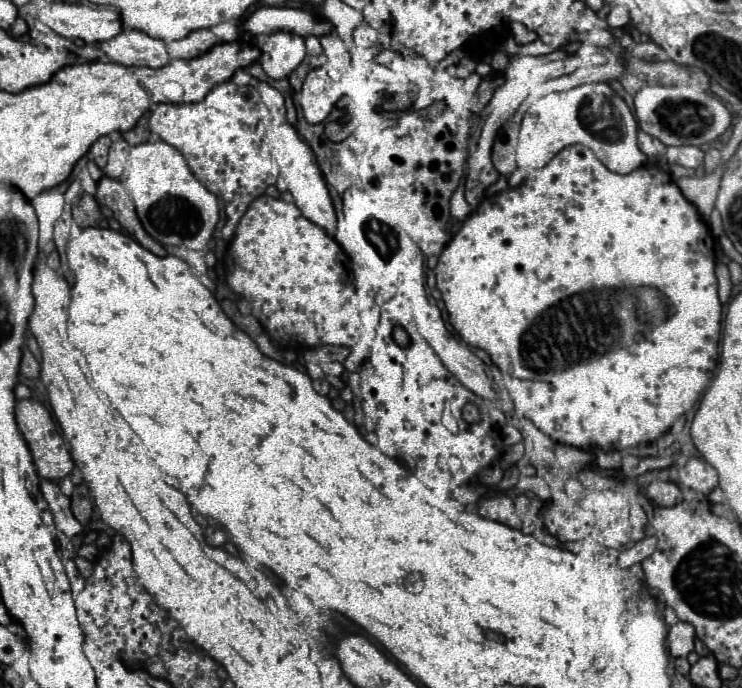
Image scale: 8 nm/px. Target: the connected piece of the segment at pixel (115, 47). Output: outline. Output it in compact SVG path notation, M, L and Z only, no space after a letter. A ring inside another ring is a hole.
M122 30L118 36L108 40L106 54L110 56L110 60L124 66L162 68L170 64L166 42L150 38L140 30Z

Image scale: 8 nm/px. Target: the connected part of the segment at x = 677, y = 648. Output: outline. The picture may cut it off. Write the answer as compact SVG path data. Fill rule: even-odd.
M678 622L670 626L668 630L668 652L672 658L686 658L694 650L694 640L696 640L696 630L688 622Z

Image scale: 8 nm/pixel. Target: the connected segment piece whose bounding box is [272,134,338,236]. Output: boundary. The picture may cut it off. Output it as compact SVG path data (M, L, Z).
M294 134L294 146L274 146L272 148L272 156L274 160L278 162L280 166L280 176L286 180L288 184L288 192L294 196L294 204L300 208L300 212L310 220L314 222L316 226L324 228L330 236L336 234L336 210L334 210L334 204L332 204L332 198L330 198L330 192L326 188L326 182L322 180L322 174L320 174L320 168L316 164L316 158L312 154L312 150L308 148L308 144L304 140L300 140L296 134Z

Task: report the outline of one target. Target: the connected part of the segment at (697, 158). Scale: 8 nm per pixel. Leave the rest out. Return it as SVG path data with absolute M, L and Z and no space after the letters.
M670 146L666 150L666 158L672 164L680 164L684 168L698 168L704 160L704 152L696 146Z

